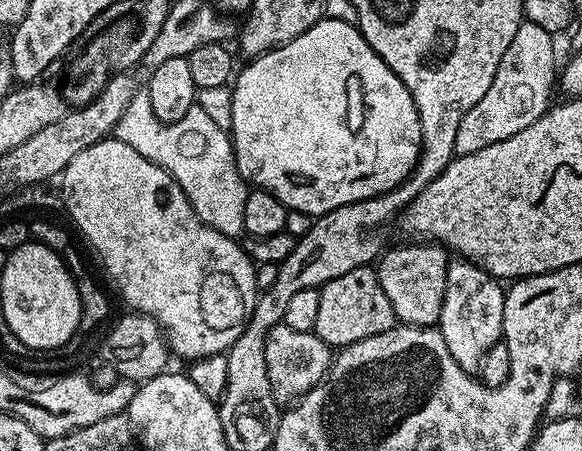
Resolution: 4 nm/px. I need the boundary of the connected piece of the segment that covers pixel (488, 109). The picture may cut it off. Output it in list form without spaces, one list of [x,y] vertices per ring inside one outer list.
[[[527,19],[521,23],[510,47],[506,47],[506,55],[502,55],[502,63],[498,63],[498,75],[494,75],[490,91],[486,91],[486,95],[466,111],[462,123],[458,123],[457,154],[470,155],[482,151],[482,147],[490,147],[490,143],[502,143],[502,139],[518,135],[518,131],[530,127],[534,119],[545,113],[558,81],[556,45],[552,41],[555,41],[553,34],[538,27],[538,23]]]

